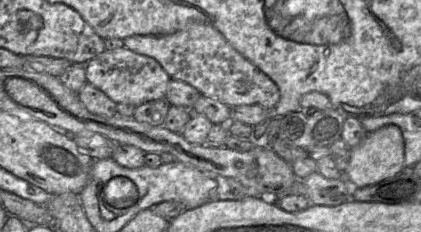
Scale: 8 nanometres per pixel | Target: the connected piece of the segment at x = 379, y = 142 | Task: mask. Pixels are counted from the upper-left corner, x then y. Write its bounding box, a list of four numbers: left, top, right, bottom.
[343,124,405,187]

